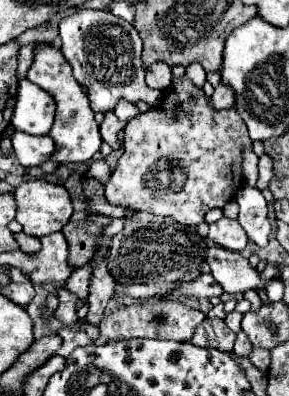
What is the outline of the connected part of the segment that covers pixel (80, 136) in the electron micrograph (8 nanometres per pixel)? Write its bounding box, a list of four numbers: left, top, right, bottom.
[27,43,103,163]

